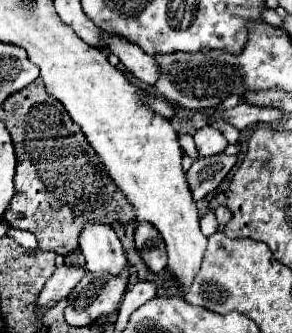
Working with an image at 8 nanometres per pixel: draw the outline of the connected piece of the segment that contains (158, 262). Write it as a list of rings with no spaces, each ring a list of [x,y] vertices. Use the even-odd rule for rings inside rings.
[[[139,223],[135,229],[135,247],[141,259],[153,273],[159,273],[167,265],[167,251],[163,237],[151,223]]]

